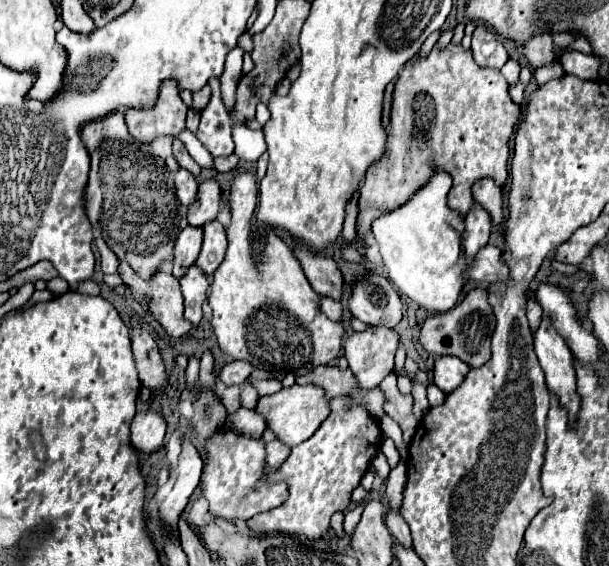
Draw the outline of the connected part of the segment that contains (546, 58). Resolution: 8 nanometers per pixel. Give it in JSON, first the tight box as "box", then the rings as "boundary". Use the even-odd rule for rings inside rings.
{"box":[521,33,575,67],"boundary":[[[555,33],[555,35],[535,35],[535,39],[529,39],[521,51],[523,55],[527,57],[527,61],[531,65],[537,67],[543,67],[543,65],[549,65],[551,61],[557,61],[555,57],[555,51],[559,47],[567,47],[567,43],[571,43],[575,37],[571,33]]]}

